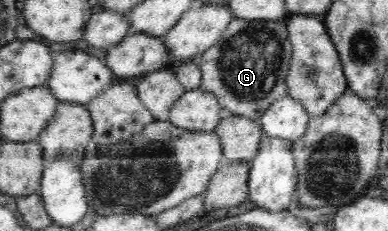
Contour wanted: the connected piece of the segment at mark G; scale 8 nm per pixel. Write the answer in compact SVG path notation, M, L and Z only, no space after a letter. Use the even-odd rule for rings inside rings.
M234 17L217 44L196 59L202 73L200 87L217 97L223 119L233 115L259 121L273 102L289 94L285 80L292 54L285 24L275 19Z

